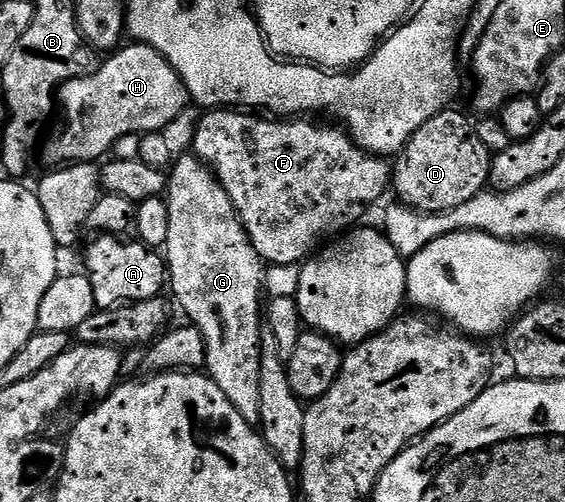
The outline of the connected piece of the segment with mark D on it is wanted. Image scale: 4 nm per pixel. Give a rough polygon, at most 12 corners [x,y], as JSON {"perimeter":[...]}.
{"perimeter":[[448,109],[398,152],[393,195],[439,215],[480,195],[492,152]]}

